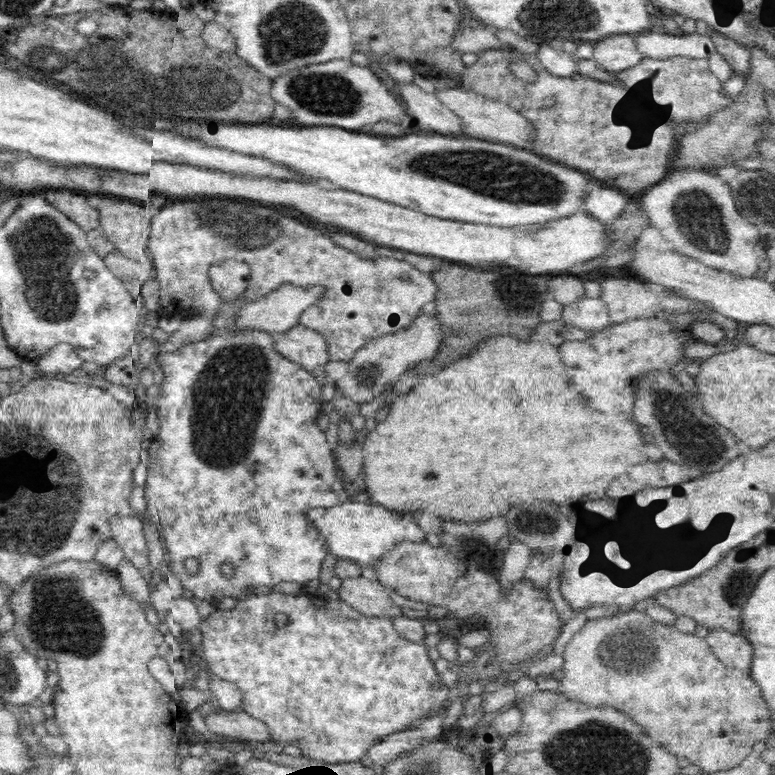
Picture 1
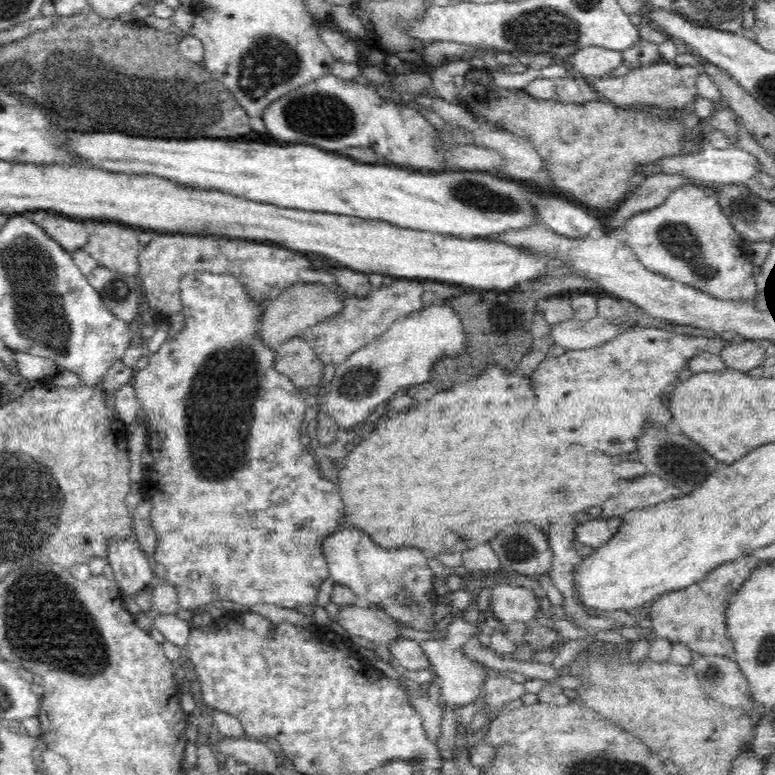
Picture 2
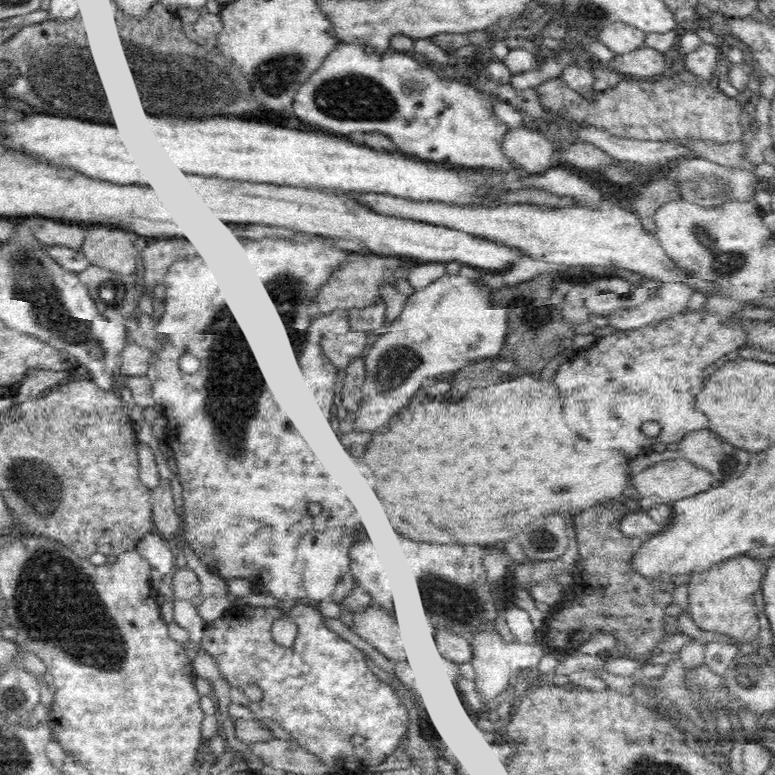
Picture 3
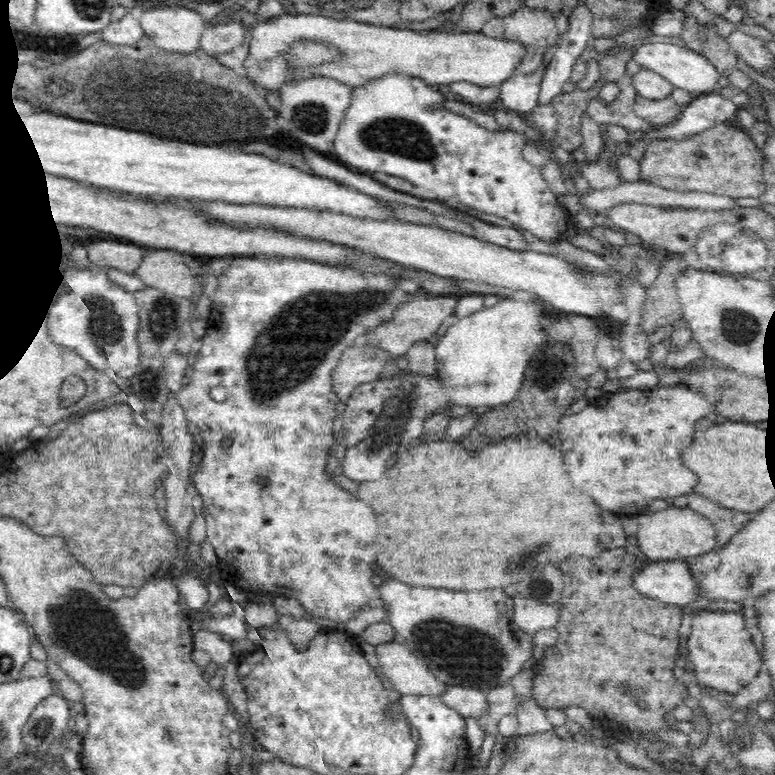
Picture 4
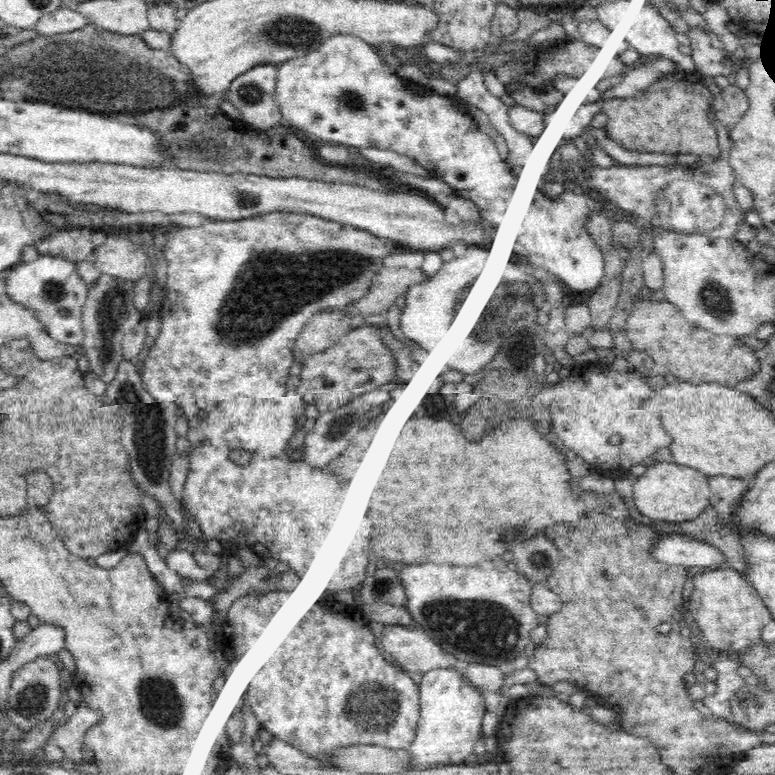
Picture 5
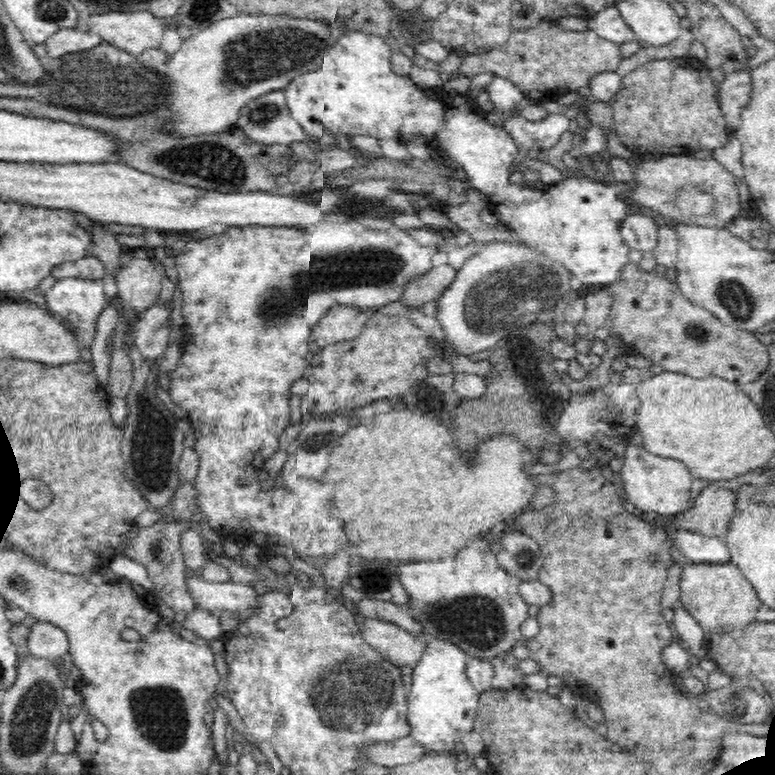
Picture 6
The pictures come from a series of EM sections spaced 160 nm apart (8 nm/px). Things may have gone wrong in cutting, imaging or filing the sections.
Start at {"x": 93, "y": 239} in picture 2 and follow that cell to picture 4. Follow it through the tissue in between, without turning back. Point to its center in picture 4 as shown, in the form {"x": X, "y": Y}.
{"x": 165, "y": 271}

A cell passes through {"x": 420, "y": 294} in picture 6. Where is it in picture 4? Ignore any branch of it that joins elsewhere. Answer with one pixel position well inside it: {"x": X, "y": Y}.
{"x": 414, "y": 322}

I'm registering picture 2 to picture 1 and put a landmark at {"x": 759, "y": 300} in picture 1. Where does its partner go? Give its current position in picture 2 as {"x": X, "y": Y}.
{"x": 743, "y": 313}

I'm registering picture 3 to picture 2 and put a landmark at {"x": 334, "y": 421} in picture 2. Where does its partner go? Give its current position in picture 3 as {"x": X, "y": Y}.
{"x": 367, "y": 404}

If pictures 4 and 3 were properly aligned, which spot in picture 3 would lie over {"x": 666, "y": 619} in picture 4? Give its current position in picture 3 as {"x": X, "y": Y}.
{"x": 668, "y": 570}

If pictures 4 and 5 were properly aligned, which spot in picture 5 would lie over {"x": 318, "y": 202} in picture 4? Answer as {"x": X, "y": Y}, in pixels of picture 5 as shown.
{"x": 267, "y": 170}

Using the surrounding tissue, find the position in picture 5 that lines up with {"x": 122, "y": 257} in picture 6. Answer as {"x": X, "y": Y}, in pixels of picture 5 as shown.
{"x": 106, "y": 244}

